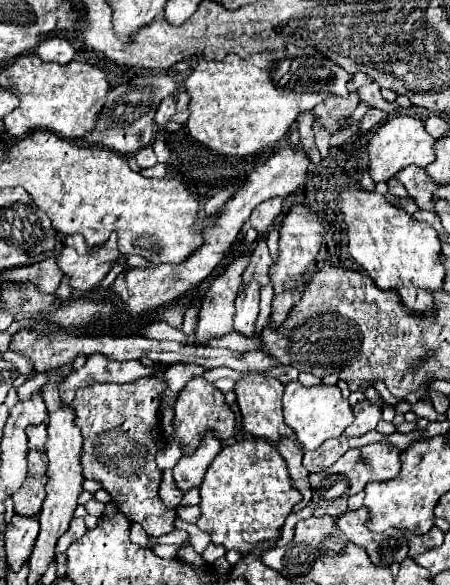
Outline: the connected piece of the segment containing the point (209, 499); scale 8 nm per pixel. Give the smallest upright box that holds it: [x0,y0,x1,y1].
[197,439,303,555]

